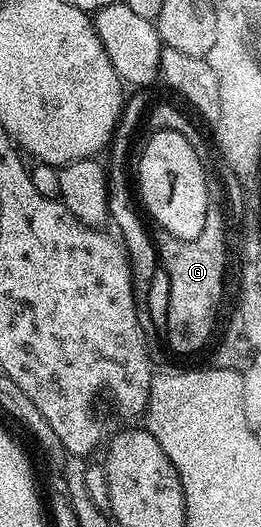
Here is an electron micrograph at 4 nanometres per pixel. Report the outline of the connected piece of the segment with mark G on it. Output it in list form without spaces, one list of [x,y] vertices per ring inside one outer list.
[[[216,206],[206,208],[206,224],[194,240],[182,240],[173,234],[168,238],[160,238],[160,244],[156,248],[159,269],[168,277],[168,311],[164,314],[164,334],[168,337],[168,346],[176,354],[192,354],[200,350],[204,345],[209,345],[208,337],[213,337],[211,329],[212,309],[216,305],[216,297],[219,294],[220,266],[221,266],[221,227],[220,210]]]

